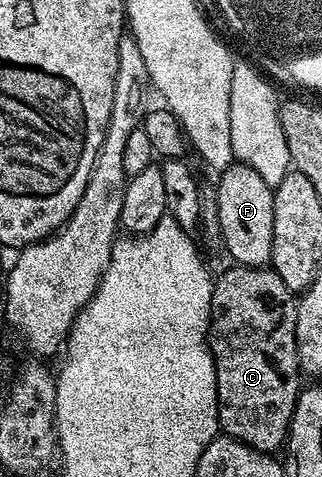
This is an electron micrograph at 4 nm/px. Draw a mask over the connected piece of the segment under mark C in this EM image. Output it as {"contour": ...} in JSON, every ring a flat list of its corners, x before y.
{"contour":[[233,264,232,269,225,271,221,277,215,278,212,286,212,317,208,321,208,349,212,352,212,362,216,368,216,398,218,399,218,419,220,428,227,436,236,441,246,443,259,453,275,454,285,444,288,435,288,424,296,406,296,396,302,388,302,377,298,372,300,356,296,353,296,311,293,294,282,283,282,279,271,267,257,267,255,265]]}

